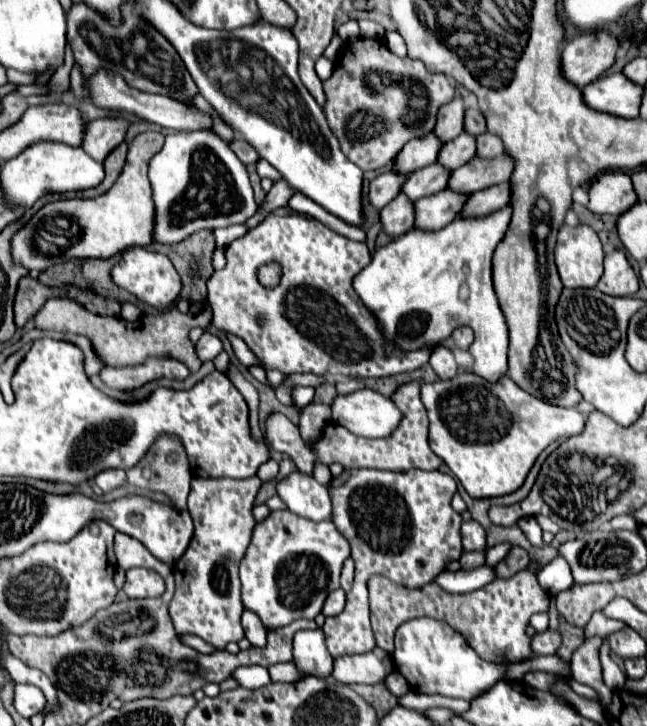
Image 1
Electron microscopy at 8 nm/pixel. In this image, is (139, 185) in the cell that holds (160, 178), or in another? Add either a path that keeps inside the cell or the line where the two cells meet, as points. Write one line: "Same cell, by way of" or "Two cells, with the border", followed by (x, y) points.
Two cells, with the border (154, 244), (153, 234), (156, 212), (148, 177), (148, 165), (151, 158), (163, 148), (166, 134)

